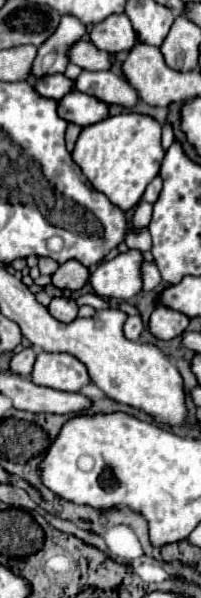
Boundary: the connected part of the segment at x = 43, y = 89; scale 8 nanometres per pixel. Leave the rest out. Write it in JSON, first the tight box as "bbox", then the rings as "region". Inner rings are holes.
{"bbox":[34,75,72,99],"region":[[[48,75],[48,77],[40,77],[34,83],[34,89],[38,95],[46,97],[46,99],[62,99],[68,91],[72,91],[72,81],[66,79],[64,75]]]}

